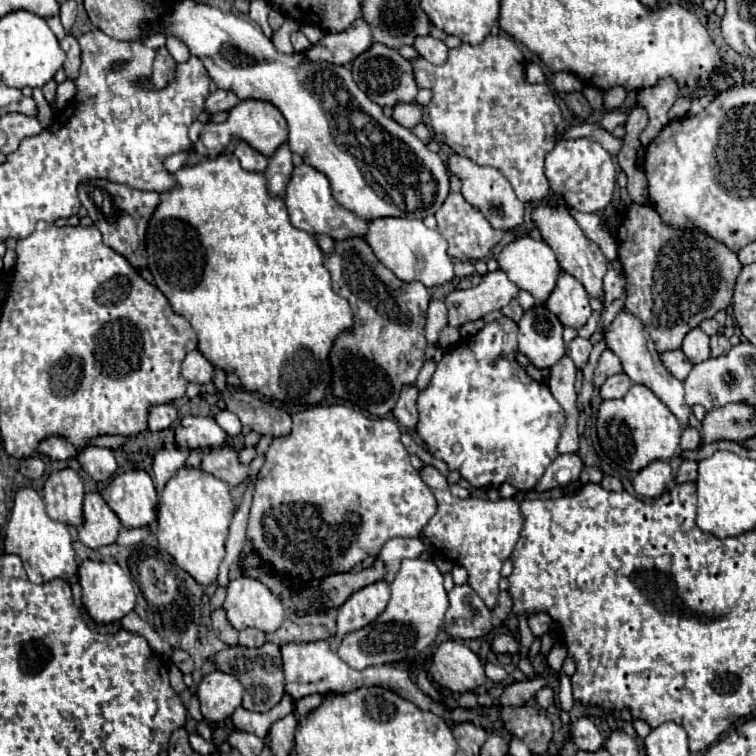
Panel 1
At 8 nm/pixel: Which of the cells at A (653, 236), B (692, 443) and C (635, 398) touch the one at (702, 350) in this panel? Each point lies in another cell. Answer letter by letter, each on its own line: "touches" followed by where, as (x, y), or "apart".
A: touches (686, 334)
B: apart
C: apart

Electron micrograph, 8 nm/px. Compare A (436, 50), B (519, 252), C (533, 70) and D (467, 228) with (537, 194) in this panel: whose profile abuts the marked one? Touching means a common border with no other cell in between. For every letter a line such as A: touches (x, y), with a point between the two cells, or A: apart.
A: touches (433, 62)
B: apart
C: touches (528, 80)
D: apart

